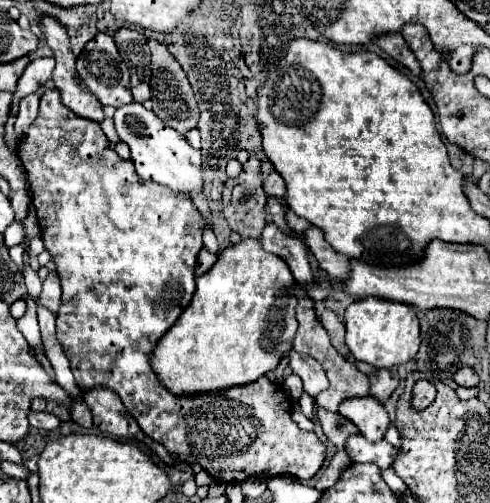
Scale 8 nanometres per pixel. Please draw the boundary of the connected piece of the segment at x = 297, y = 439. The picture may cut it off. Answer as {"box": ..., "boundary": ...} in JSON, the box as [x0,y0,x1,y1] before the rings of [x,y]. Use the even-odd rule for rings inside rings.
{"box":[17,89,325,483],"boundary":[[[47,89],[43,93],[39,115],[25,137],[21,137],[17,155],[31,187],[45,249],[55,259],[55,273],[61,279],[63,299],[57,339],[71,361],[77,385],[89,389],[101,383],[113,389],[145,435],[165,445],[171,455],[179,455],[181,461],[201,463],[203,469],[219,481],[231,483],[249,477],[269,479],[277,475],[311,479],[325,461],[325,445],[315,433],[303,431],[293,423],[289,397],[267,377],[227,391],[175,397],[159,383],[149,365],[153,347],[179,319],[195,291],[195,261],[203,247],[203,217],[191,199],[169,191],[169,187],[143,181],[129,159],[125,161],[109,149],[109,141],[99,123],[83,119],[67,109],[61,103],[57,89]],[[241,423],[253,423],[251,443],[243,449]]]}

